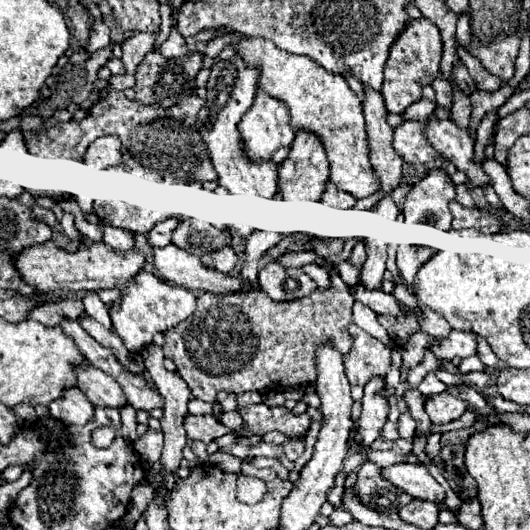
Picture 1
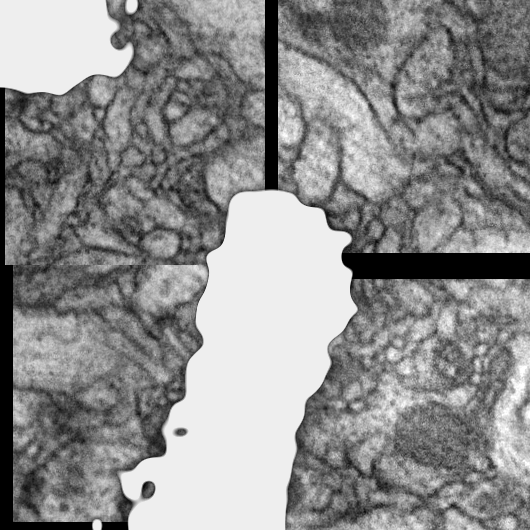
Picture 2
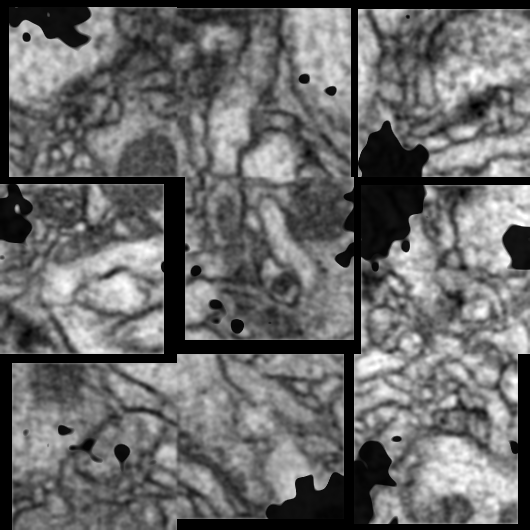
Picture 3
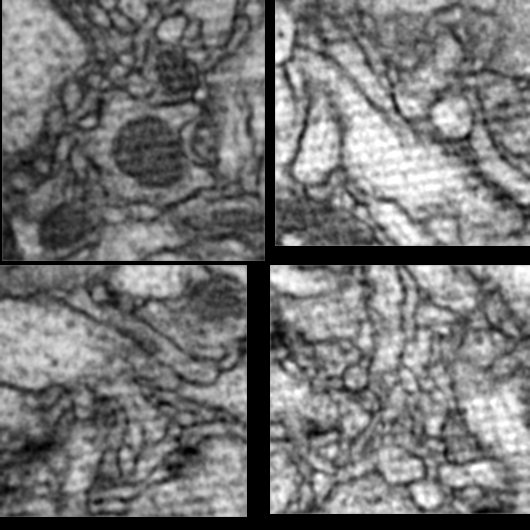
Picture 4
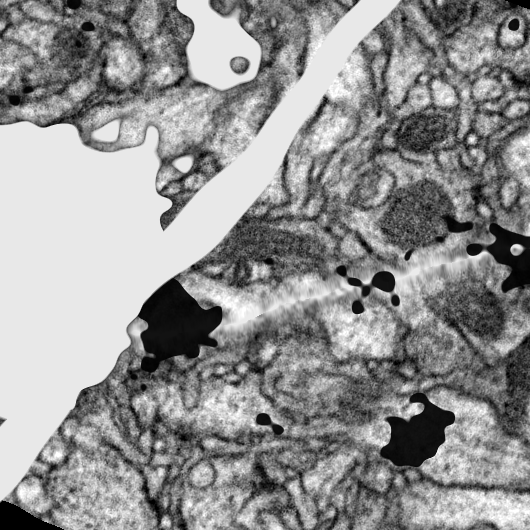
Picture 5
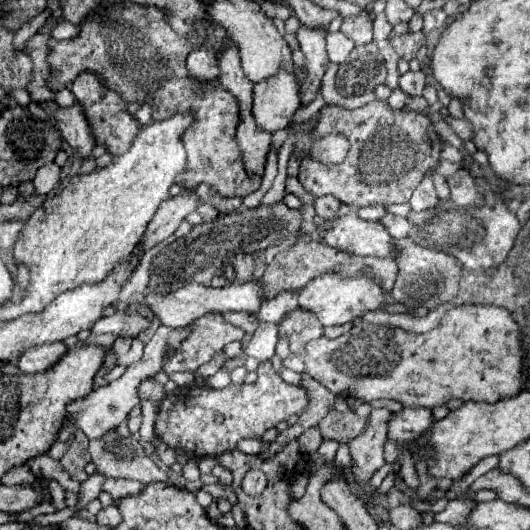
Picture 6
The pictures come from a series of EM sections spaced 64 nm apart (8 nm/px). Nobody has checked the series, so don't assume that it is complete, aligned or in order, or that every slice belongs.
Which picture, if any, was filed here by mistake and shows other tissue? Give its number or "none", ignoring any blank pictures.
none

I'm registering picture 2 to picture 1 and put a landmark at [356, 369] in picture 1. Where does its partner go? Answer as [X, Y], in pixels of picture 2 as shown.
[99, 92]

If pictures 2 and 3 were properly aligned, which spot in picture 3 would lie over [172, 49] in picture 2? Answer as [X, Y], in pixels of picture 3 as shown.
[324, 414]

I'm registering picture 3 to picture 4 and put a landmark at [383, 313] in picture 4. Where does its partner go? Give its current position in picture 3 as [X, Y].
[333, 360]

